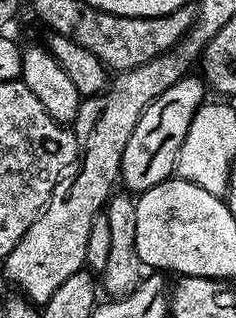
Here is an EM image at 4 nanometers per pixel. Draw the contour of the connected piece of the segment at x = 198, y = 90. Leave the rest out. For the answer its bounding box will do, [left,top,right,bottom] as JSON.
[119,76,205,194]

